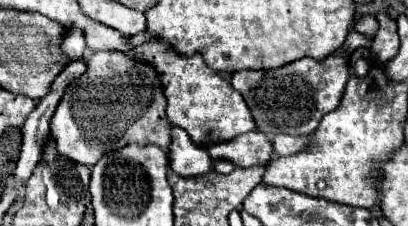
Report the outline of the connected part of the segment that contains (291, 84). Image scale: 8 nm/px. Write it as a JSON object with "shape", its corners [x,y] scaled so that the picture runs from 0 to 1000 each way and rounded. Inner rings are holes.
{"shape":[[[860,142],[846,195],[797,265],[733,257],[674,310],[586,310],[566,336],[566,381],[600,434],[630,566],[650,593],[767,593],[801,496],[816,496],[841,434],[841,389],[860,336],[855,248],[880,204],[909,204],[909,168]]]}

